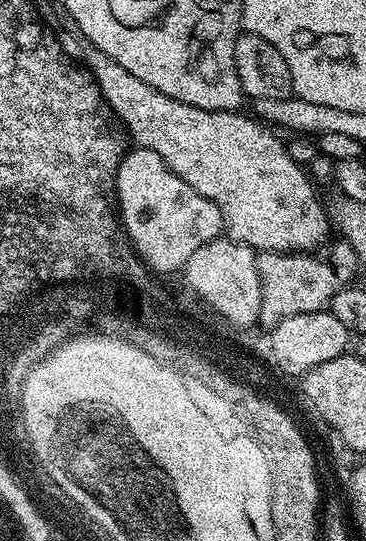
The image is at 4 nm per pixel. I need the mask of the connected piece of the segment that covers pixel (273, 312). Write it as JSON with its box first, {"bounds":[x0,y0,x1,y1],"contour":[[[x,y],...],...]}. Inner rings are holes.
{"bounds":[256,253,342,327],"contour":[[[265,253],[256,254],[258,279],[262,287],[260,321],[275,327],[290,315],[325,312],[332,304],[332,296],[342,287],[342,280],[328,261],[306,253]]]}

